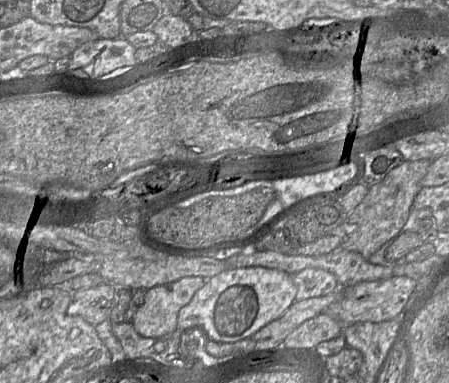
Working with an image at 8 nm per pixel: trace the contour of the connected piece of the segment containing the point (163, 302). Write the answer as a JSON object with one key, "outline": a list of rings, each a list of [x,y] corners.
{"outline":[[[185,276],[146,290],[144,302],[132,320],[136,332],[147,338],[161,338],[175,332],[180,309],[206,281],[200,276]]]}

